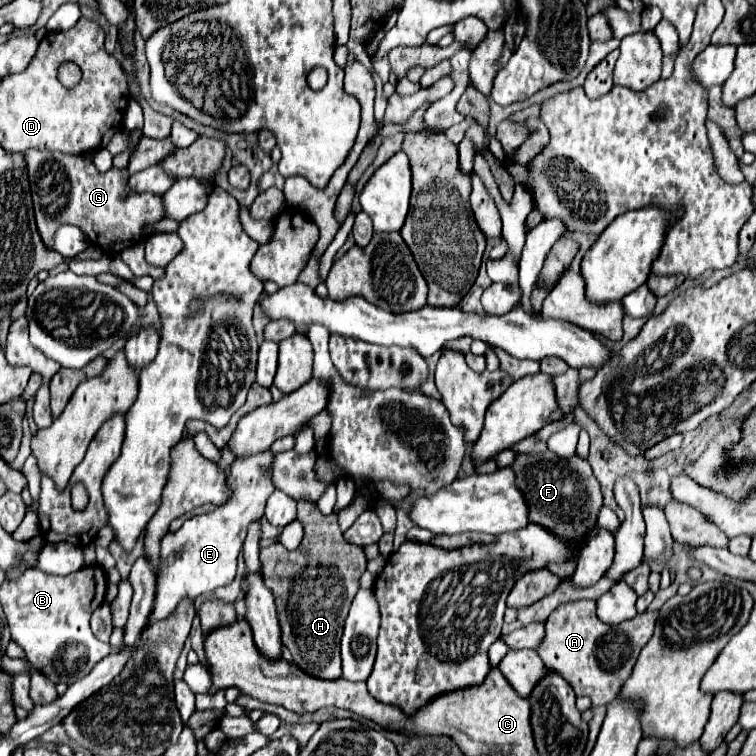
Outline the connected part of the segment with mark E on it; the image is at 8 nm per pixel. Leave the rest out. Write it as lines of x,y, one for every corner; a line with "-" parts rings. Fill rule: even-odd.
269,450
255,456
239,456
229,470
231,500
227,500
223,508
187,520
179,532
169,532
161,540
161,572
157,578
157,596
151,620
167,618
185,596
197,600
199,596
213,594
217,588
233,582
237,554
243,548
249,524
263,516
265,502
275,490
269,474
271,462
273,454

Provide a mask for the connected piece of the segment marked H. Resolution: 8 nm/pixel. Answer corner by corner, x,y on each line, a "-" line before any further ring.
297,504
297,508
305,508
305,538
293,552
275,546
261,550
263,582
275,596
283,644
289,648
293,662
313,678
337,680
341,678
339,642
343,624
359,590
359,578
365,572
367,560
363,548
343,538
335,514
323,516
311,504

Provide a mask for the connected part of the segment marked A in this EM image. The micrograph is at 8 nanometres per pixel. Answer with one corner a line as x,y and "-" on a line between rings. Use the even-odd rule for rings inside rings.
595,600
561,604
545,622
545,638
537,654
551,672
557,672
573,688
575,696
589,696
593,706
605,706
617,698
631,676
641,648
651,640
659,612
647,610
623,624
603,624
595,614

